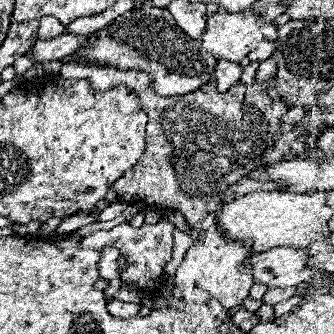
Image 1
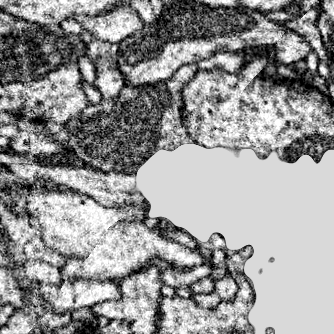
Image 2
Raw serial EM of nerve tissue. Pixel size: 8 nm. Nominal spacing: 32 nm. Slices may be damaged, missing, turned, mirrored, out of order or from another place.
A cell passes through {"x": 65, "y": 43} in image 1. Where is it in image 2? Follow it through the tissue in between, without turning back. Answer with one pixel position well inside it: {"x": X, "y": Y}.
{"x": 291, "y": 48}

